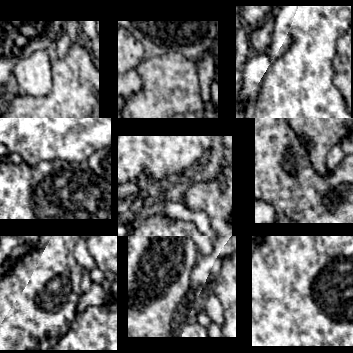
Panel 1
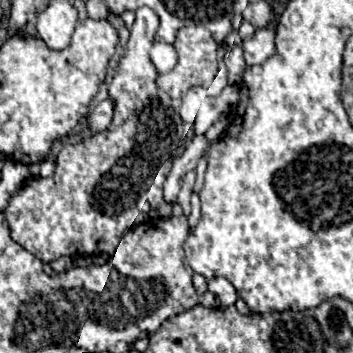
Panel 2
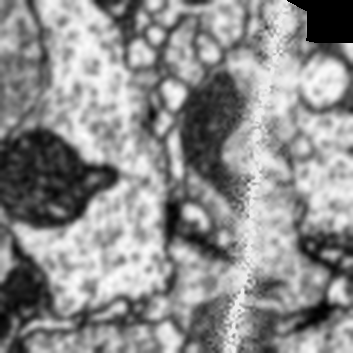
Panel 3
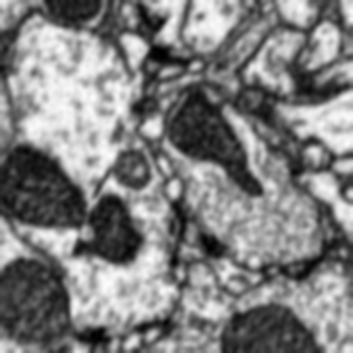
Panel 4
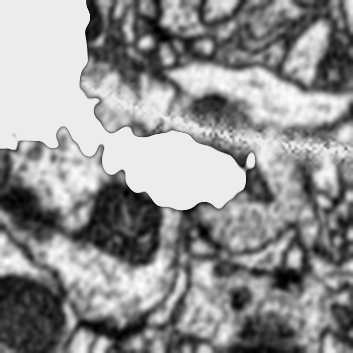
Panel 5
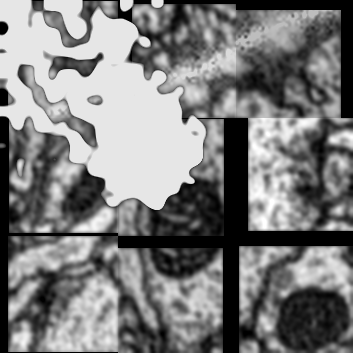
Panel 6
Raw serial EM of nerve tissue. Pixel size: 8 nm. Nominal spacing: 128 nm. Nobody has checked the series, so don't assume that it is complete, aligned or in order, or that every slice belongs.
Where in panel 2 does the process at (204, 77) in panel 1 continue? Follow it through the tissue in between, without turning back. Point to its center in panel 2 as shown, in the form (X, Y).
(236, 62)

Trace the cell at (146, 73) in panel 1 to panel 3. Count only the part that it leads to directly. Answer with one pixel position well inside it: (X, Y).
(179, 57)

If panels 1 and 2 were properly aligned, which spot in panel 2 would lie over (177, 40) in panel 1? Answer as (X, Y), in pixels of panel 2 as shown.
(201, 14)

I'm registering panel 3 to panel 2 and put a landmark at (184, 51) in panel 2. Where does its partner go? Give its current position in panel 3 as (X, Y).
(193, 41)

